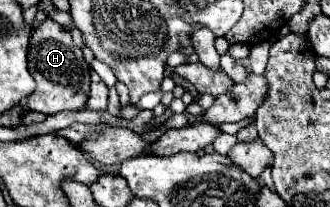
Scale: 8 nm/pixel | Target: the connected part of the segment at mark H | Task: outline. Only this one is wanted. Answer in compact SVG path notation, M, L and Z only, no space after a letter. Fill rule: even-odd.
M45 19L37 25L29 45L29 71L37 83L33 95L27 97L27 107L37 113L55 115L61 111L81 111L89 99L89 65L83 59L79 47L73 45L71 33L61 31L61 27Z

